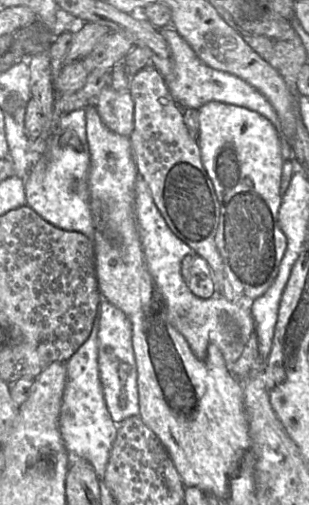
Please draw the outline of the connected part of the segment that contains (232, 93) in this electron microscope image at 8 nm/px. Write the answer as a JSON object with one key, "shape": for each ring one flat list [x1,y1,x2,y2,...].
{"shape":[[173,27,160,30,165,37,165,41,167,41,173,60,172,72,166,79,164,78,164,81,181,109,199,109,206,103,220,102,255,111,268,119,274,126,280,141,283,160,293,159,292,149,286,139,278,115,261,92,237,76,207,66]]}

